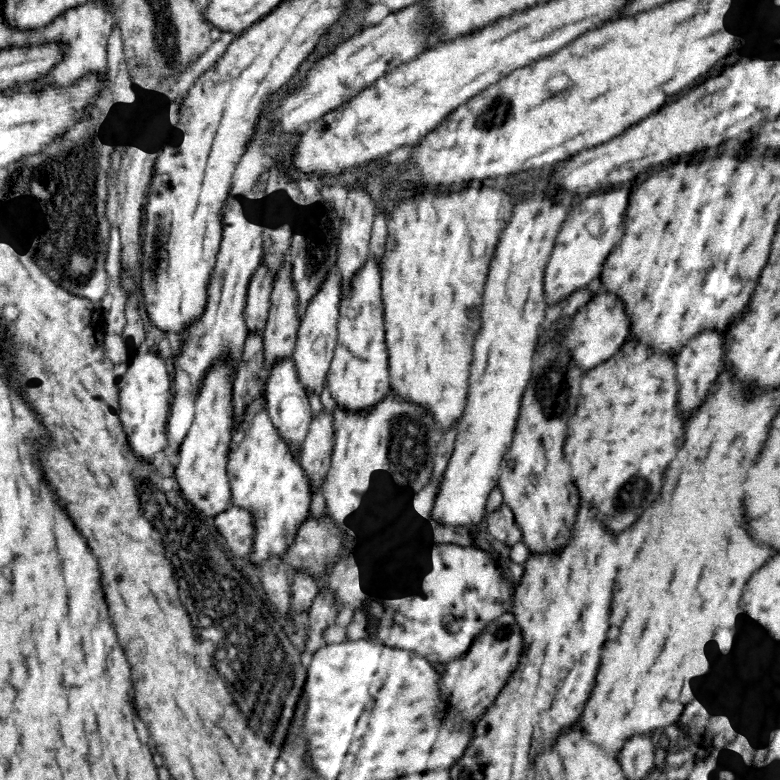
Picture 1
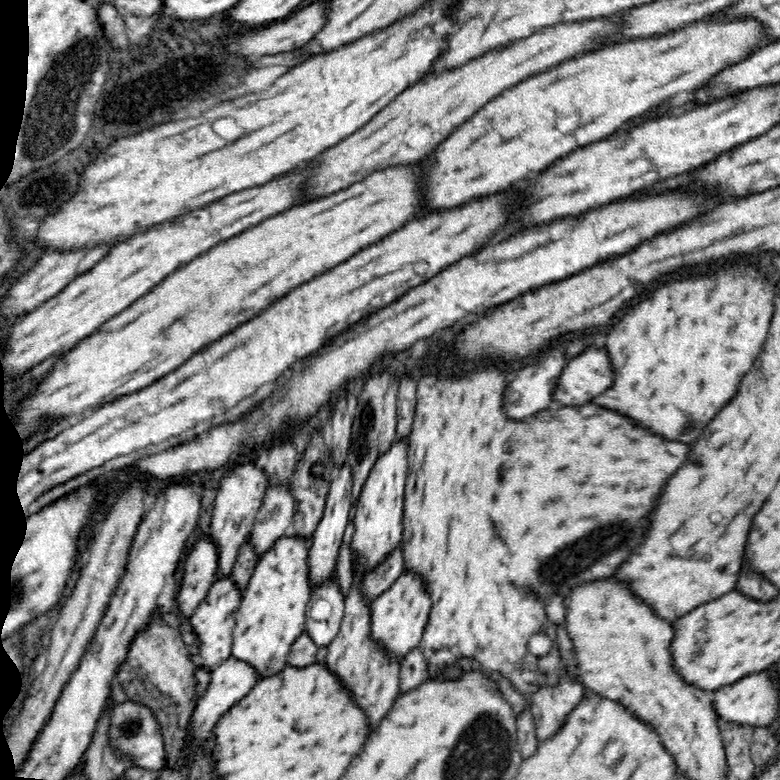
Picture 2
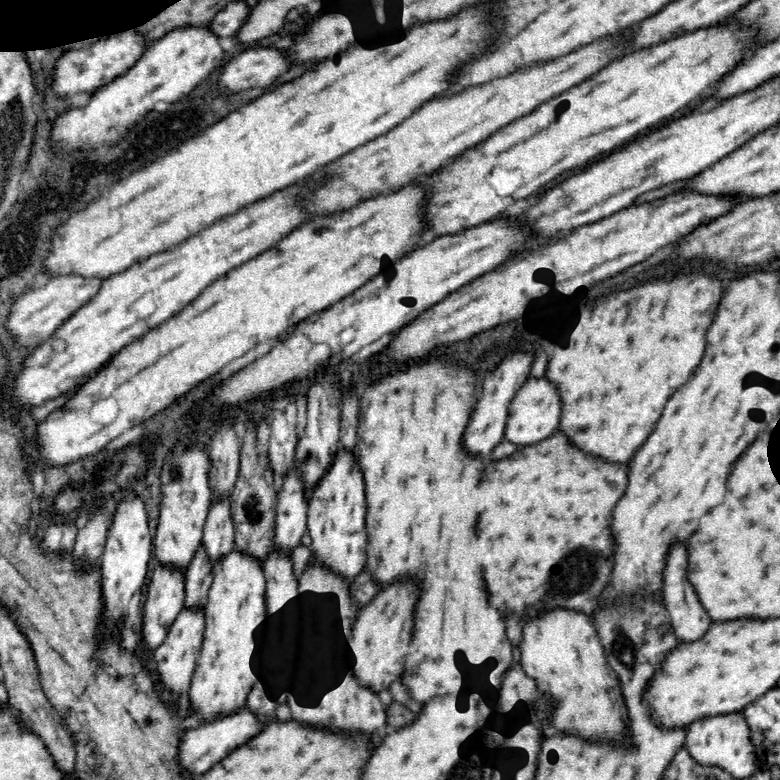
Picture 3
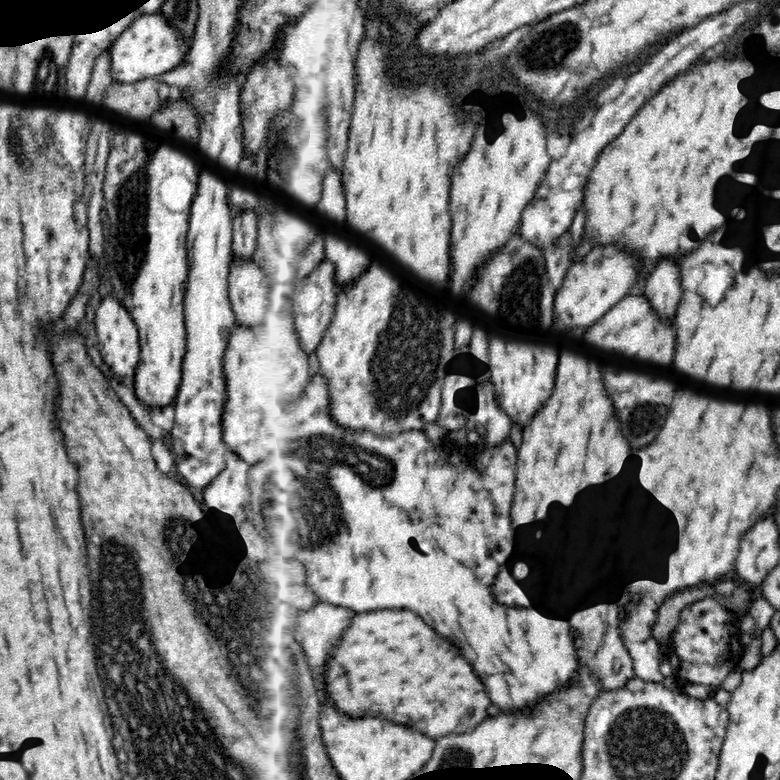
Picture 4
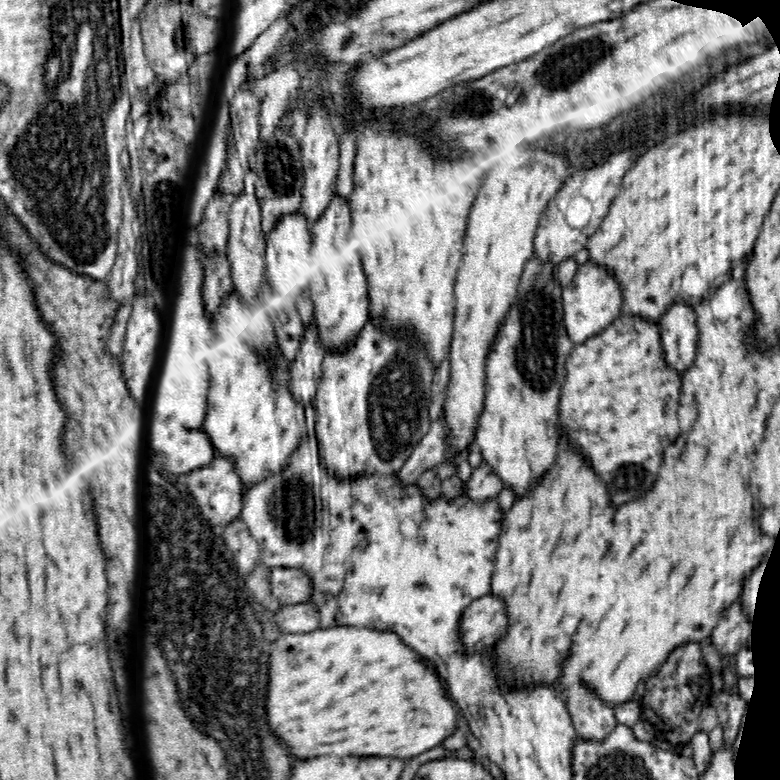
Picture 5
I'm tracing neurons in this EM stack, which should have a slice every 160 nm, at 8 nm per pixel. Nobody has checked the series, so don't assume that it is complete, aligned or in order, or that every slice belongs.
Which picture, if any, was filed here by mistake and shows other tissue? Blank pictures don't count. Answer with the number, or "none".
none

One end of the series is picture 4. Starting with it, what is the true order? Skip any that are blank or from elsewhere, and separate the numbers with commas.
4, 5, 1, 3, 2

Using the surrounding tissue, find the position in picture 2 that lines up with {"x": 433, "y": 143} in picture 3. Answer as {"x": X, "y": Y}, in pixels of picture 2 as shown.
{"x": 496, "y": 68}

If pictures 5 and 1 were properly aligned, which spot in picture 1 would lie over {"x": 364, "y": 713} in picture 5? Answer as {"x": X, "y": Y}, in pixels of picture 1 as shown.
{"x": 404, "y": 722}

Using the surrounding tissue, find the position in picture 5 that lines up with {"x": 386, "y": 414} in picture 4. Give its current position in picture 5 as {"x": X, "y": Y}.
{"x": 384, "y": 431}

